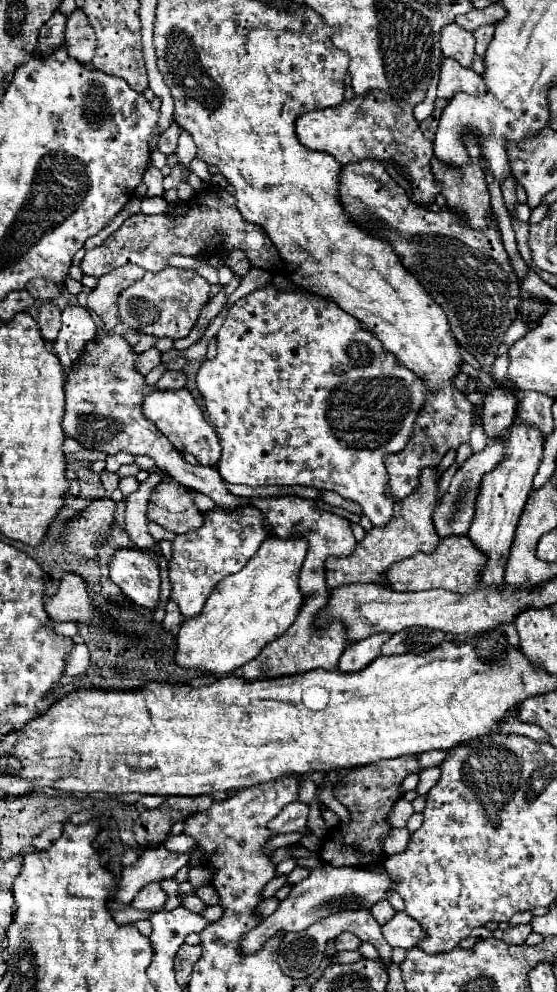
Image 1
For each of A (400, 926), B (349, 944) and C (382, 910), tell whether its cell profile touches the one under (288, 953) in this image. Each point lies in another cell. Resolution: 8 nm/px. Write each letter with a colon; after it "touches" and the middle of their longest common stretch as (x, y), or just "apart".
A: touches (385, 937)
B: touches (352, 933)
C: touches (374, 918)

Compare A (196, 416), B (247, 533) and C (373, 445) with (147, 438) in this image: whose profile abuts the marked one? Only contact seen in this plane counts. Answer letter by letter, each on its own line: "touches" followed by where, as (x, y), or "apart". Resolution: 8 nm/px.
A: touches (158, 428)
B: touches (226, 510)
C: touches (219, 474)

